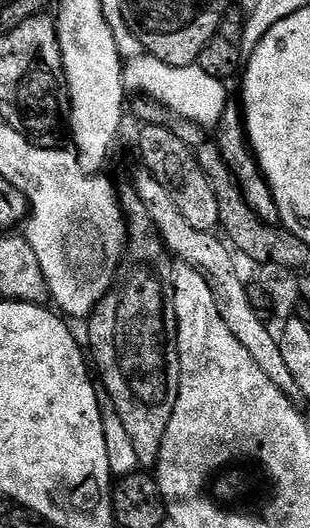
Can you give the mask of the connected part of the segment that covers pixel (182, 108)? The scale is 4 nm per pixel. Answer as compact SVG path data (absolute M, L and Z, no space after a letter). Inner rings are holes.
M144 53L130 58L123 69L125 87L128 92L139 91L142 96L158 101L178 117L189 119L206 129L218 126L229 104L226 85L220 78L209 75L198 64L189 67L173 67L151 54Z

